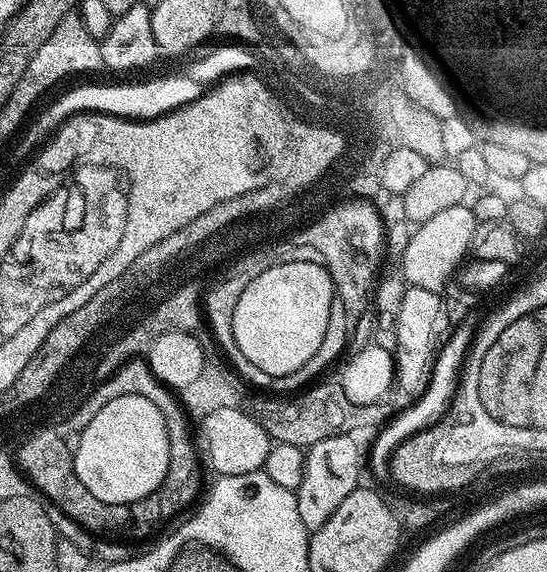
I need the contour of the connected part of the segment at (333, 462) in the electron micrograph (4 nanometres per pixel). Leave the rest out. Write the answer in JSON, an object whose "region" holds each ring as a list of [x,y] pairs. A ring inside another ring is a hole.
{"region":[[[349,433],[325,438],[306,450],[304,480],[300,480],[296,491],[296,508],[300,508],[300,520],[304,520],[307,532],[313,532],[328,524],[336,508],[340,508],[344,499],[360,485],[362,468],[364,472],[363,451],[362,454],[358,451],[358,442]]]}

